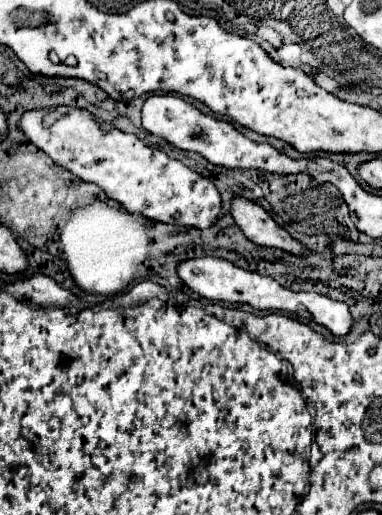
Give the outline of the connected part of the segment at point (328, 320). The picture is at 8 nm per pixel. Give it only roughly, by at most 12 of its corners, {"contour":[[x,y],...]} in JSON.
{"contour":[[221,258],[179,266],[209,300],[285,310],[333,336],[351,332],[345,302],[293,292]]}

